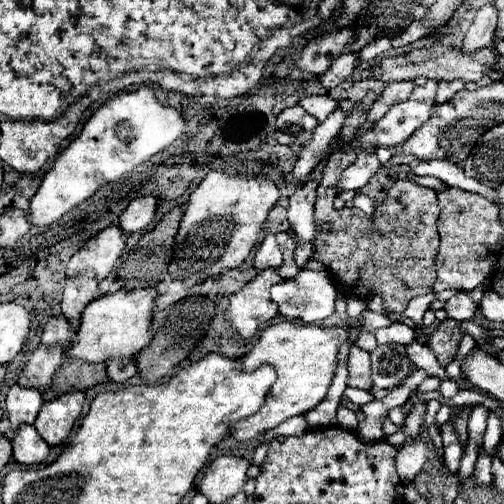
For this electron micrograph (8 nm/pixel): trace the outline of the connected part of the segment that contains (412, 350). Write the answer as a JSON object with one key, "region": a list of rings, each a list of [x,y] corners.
{"region":[[[413,340],[409,346],[407,346],[407,356],[409,360],[415,364],[415,368],[421,368],[425,372],[429,372],[429,376],[437,376],[441,380],[445,380],[445,368],[439,366],[437,358],[433,356],[433,352],[427,348],[427,344],[421,344],[417,340]]]}

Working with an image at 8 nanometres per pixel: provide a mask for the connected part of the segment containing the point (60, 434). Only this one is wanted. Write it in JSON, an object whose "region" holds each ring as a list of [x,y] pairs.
{"region":[[[67,392],[51,402],[45,402],[35,420],[35,428],[39,436],[49,446],[63,444],[69,438],[73,424],[81,416],[83,402],[85,402],[83,392]]]}

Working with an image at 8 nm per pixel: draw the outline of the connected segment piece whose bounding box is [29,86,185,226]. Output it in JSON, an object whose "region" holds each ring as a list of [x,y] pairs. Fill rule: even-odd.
{"region":[[[141,86],[137,92],[115,94],[87,120],[79,136],[55,158],[49,172],[43,176],[39,190],[29,204],[29,222],[49,226],[65,212],[93,196],[99,186],[119,180],[125,172],[143,164],[153,154],[167,148],[185,132],[185,116],[161,104],[151,86]]]}

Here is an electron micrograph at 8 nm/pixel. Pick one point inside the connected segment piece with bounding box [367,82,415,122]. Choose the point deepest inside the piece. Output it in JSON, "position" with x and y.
{"position":[394,92]}

